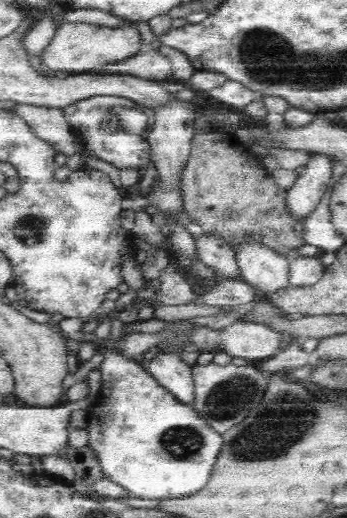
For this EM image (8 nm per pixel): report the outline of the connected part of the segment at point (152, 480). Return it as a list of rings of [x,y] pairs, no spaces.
[[[139,322],[125,323],[119,338],[98,338],[95,333],[85,334],[83,340],[95,344],[96,352],[103,356],[100,364],[102,376],[101,394],[97,398],[97,410],[87,413],[87,446],[99,460],[103,479],[114,482],[131,497],[143,500],[169,500],[189,496],[189,492],[201,490],[211,474],[211,468],[219,457],[223,446],[221,435],[217,434],[191,406],[179,404],[175,397],[157,384],[145,368],[145,361],[129,358],[122,349],[122,342],[135,332]]]

